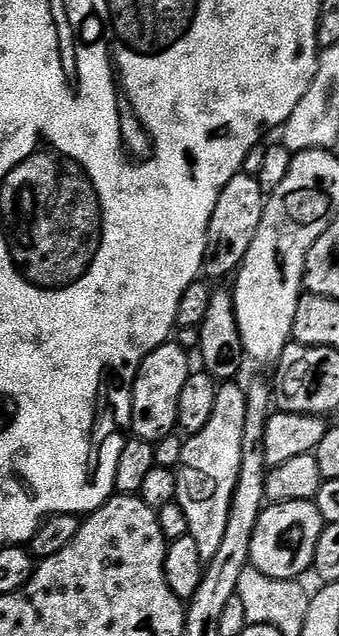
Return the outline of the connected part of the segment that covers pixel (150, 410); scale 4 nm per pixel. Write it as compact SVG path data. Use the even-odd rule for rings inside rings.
M174 342L163 344L161 348L154 349L144 359L132 387L132 427L130 432L135 439L155 442L173 435L174 429L177 427L178 398L182 394L182 386L186 386L186 378L191 376L194 371L194 365L188 360L191 360L189 353Z

